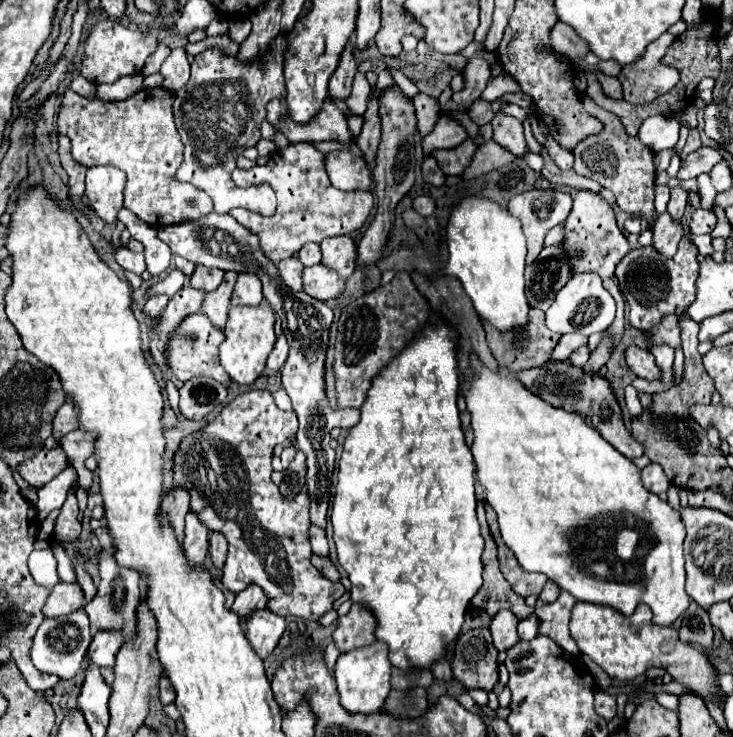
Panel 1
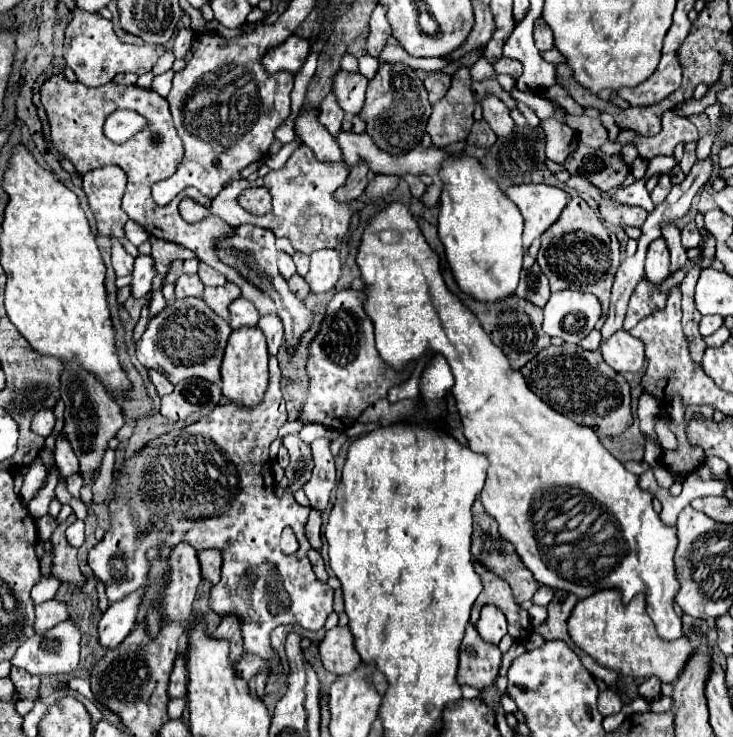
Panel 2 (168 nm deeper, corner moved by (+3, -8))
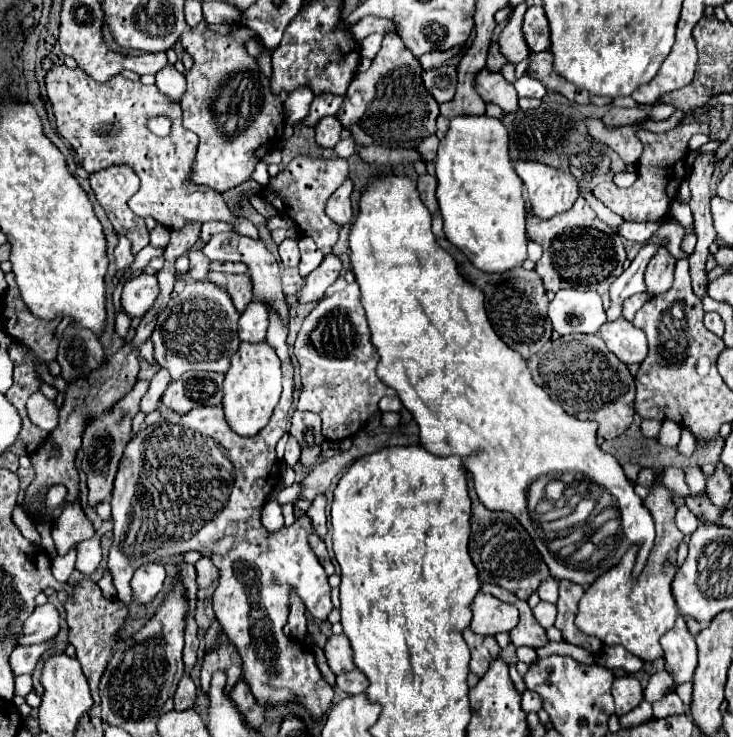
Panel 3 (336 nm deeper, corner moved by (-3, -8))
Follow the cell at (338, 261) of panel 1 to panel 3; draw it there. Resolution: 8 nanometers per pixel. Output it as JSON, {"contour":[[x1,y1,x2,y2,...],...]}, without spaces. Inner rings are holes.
{"contour":[[327,253,323,263,311,271,311,275,305,277,305,287,297,293,301,303,309,303,309,301,319,301,325,297,327,287,331,287,335,283,335,279,341,273,341,259,335,253]]}

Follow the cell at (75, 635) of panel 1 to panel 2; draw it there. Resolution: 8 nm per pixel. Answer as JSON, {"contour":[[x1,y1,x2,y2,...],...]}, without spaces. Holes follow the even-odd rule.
{"contour":[[63,621,57,627,49,629,45,635,33,635,27,639,11,657,11,665,17,669,25,669,33,675,47,675,47,673,73,673,79,663,79,629,73,621]]}

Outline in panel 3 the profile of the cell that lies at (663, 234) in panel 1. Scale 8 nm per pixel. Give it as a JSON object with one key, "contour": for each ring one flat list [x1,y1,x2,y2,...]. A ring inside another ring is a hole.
{"contour":[[661,247,651,257,645,269,645,285,647,285,649,295,659,295,671,289,673,267,675,267,675,257,667,251,667,247]]}

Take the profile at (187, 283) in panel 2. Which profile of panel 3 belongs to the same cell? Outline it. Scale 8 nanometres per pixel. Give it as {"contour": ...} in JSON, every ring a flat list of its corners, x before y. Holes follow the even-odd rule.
{"contour":[[189,251,189,279,207,279,209,273,209,259,201,251]]}

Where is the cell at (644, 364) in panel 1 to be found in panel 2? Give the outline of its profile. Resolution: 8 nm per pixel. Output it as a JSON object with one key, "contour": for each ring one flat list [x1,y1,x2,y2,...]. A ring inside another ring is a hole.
{"contour":[[619,329,611,337,603,339,599,351,605,363,619,373,625,373,625,371,637,373,643,369,643,363,645,363,643,343,641,339,629,335,625,329]]}

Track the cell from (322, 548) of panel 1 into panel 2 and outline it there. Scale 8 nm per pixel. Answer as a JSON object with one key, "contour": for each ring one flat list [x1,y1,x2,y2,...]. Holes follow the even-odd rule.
{"contour":[[311,509,311,515,309,515,309,521,307,521,307,539,311,543,313,549,321,549,321,537,319,537,319,531,321,531,321,513,319,509]]}

